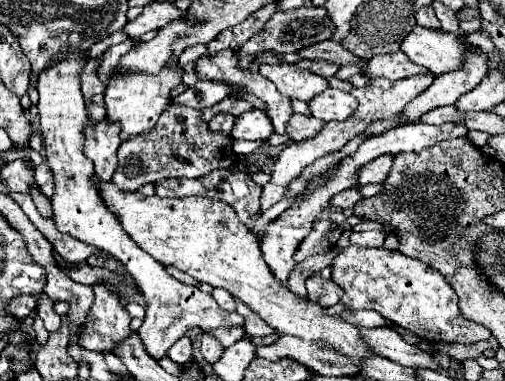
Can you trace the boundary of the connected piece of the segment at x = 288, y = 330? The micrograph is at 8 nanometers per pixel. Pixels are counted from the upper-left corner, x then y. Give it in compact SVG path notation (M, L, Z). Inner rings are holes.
M97 181L97 185L103 199L107 197L107 205L115 209L115 215L119 215L119 221L131 239L135 239L143 251L161 261L165 267L173 265L197 281L227 289L243 303L249 303L251 309L257 311L261 319L279 333L297 335L307 341L325 339L331 343L331 347L349 355L357 365L361 365L363 357L373 353L357 337L359 333L355 331L355 325L345 323L341 317L325 317L323 307L311 301L303 303L289 289L279 285L261 255L257 237L239 221L229 203L207 197L145 197L139 191L119 191L119 187L113 183Z

